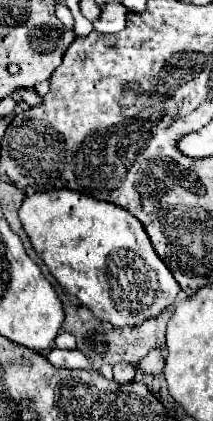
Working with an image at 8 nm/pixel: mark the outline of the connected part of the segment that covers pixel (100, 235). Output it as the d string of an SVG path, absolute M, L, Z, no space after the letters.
M58 188L26 196L24 204L20 206L20 220L34 250L50 268L52 276L62 284L62 288L76 296L82 306L90 308L96 318L108 320L116 328L136 326L148 318L156 318L166 306L172 306L176 294L180 292L172 272L152 248L144 226L132 214L124 212L124 208L116 208L116 204L104 204L102 200L92 200L92 196Z

